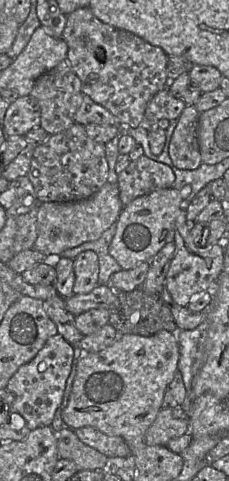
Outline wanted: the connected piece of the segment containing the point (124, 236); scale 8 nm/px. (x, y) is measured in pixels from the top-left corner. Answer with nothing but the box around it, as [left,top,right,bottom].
[109,185,191,270]

